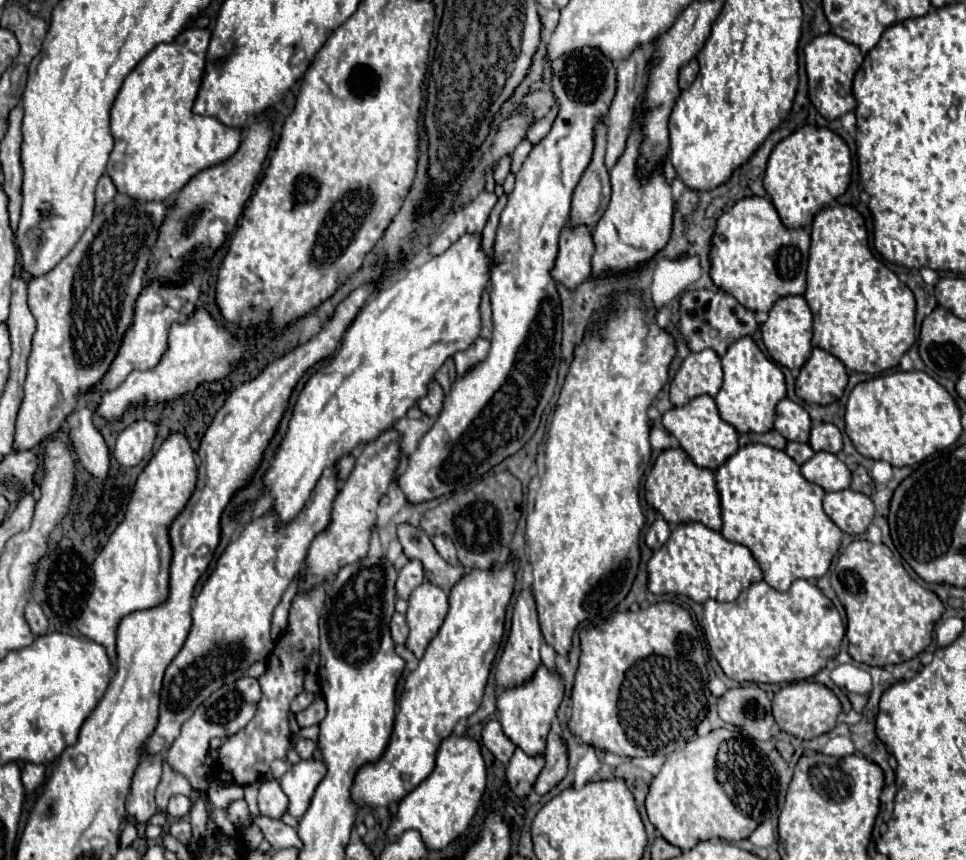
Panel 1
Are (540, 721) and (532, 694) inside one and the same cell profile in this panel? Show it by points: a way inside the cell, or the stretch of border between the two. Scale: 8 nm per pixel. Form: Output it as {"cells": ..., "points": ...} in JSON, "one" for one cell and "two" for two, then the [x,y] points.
{"cells":"one","points":[[535,716]]}

